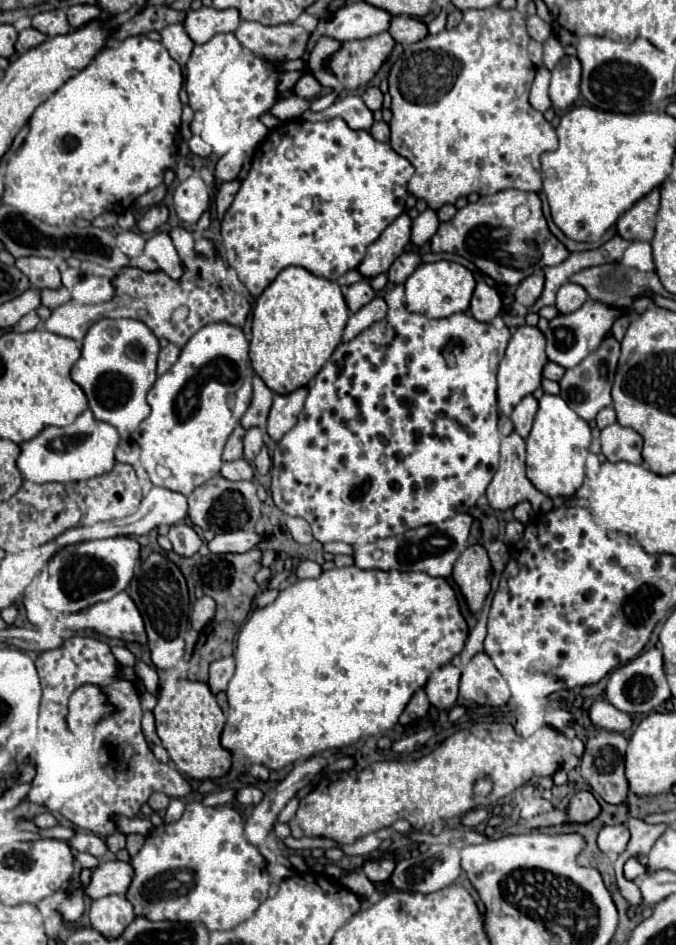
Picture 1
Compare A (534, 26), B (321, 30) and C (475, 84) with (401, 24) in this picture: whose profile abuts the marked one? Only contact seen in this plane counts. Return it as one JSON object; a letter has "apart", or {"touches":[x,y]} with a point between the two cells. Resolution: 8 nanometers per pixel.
{"A":"apart","B":{"touches":[388,23]},"C":{"touches":[416,41]}}

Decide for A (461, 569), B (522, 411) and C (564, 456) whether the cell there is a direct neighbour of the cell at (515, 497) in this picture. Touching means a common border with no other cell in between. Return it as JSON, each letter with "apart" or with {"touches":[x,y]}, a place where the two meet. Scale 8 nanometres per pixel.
{"A":"apart","B":{"touches":[519,435]},"C":{"touches":[528,477]}}

